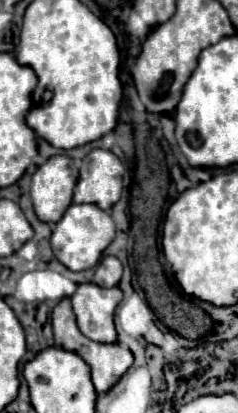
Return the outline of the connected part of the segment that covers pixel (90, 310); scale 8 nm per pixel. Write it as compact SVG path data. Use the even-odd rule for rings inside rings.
M94 283L78 285L72 297L74 315L78 319L78 329L92 341L114 343L114 309L122 301L122 291L118 287L104 289Z

